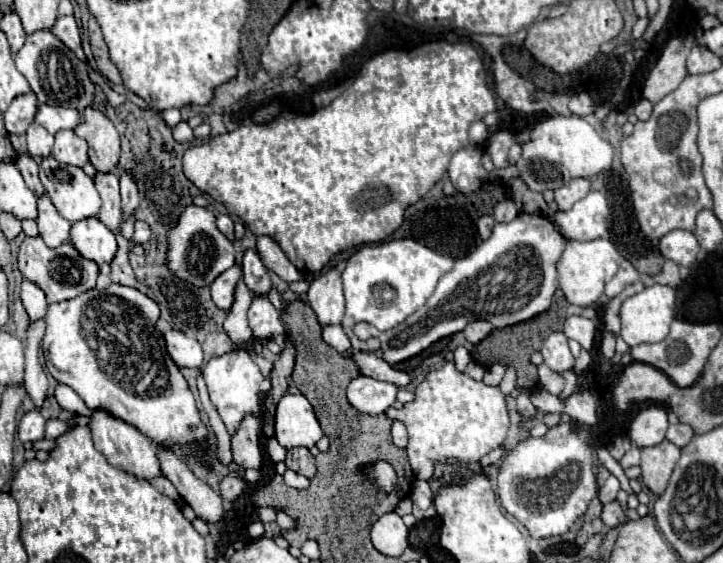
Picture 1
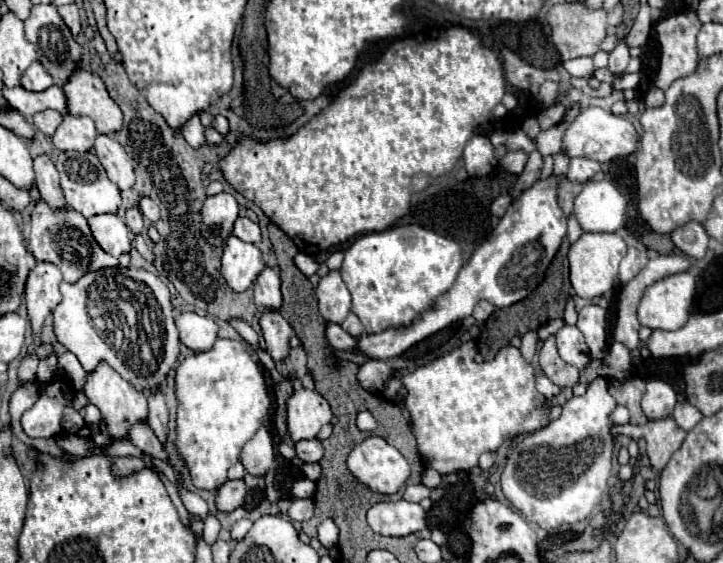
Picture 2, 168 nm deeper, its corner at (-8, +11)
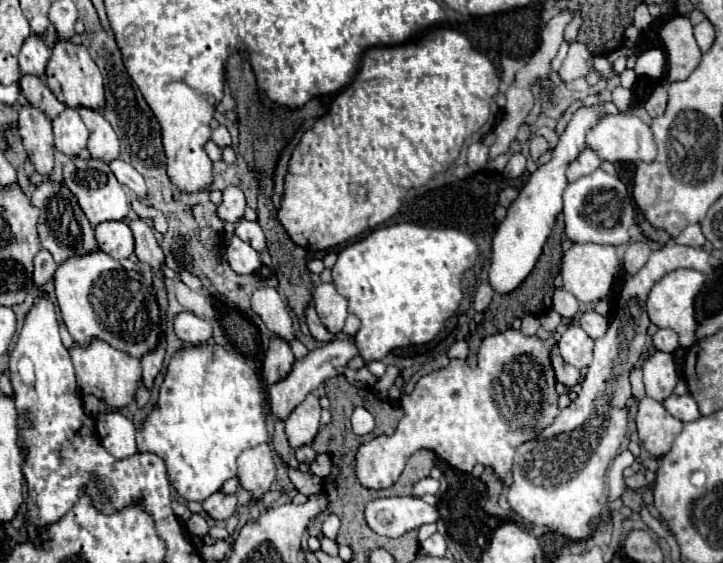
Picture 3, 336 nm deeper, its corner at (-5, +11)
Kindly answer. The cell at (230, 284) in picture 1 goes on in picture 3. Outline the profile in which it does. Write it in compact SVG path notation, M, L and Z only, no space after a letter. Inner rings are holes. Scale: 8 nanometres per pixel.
M232 236L226 250L226 258L236 274L252 274L262 264L260 254L250 244L242 242L238 236Z

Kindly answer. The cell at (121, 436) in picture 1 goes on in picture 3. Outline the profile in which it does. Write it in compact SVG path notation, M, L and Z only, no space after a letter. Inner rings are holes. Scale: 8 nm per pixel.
M92 338L86 348L74 342L74 346L70 348L70 358L76 370L78 388L84 394L94 394L96 398L106 400L106 404L112 408L128 406L134 400L138 380L142 378L142 366L138 358L132 358L130 354L112 348L108 342L100 338Z

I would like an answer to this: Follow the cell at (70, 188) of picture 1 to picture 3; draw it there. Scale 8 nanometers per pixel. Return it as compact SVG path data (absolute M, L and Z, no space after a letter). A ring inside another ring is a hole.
M72 158L64 166L64 182L68 184L68 188L78 198L80 208L84 210L84 214L90 220L92 226L96 226L100 222L106 222L106 220L124 220L128 216L128 212L130 212L124 186L116 180L110 166L106 162L102 162L102 160Z

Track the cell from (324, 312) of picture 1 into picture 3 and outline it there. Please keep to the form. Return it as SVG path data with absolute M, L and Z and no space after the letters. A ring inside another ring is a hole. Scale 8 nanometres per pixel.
M320 284L314 290L314 308L320 316L320 322L326 326L328 332L338 334L344 328L344 320L346 320L346 300L344 296L340 296L334 288L334 284Z

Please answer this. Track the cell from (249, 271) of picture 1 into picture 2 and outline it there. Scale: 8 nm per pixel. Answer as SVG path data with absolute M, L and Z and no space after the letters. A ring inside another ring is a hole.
M265 266L255 280L255 304L263 308L281 308L281 290L279 290L279 270Z

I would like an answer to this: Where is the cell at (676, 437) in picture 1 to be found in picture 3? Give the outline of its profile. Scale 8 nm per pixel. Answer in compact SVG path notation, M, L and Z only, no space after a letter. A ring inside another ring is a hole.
M670 394L662 406L672 414L676 416L678 420L682 422L692 422L692 420L698 420L700 418L700 412L698 412L698 406L694 402L694 398L690 394L684 394L684 396L678 396L678 394Z

